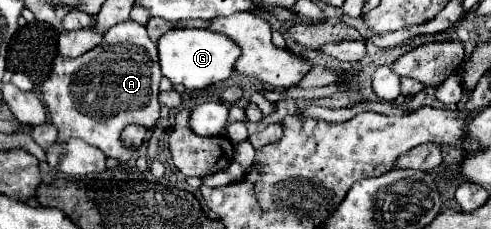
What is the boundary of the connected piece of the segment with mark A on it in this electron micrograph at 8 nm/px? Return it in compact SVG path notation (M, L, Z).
M123 21L123 23L117 23L115 27L111 27L111 31L105 33L103 41L97 47L93 47L91 51L87 51L75 59L57 55L51 75L37 87L37 91L49 109L51 123L55 123L59 129L61 141L83 139L85 143L101 149L107 157L113 157L113 159L125 163L125 161L137 157L139 151L125 149L119 135L131 123L143 125L145 129L155 127L155 123L161 115L161 105L157 101L159 79L161 79L161 67L159 67L159 57L157 57L157 43L153 43L149 39L143 25L139 25L135 21Z

